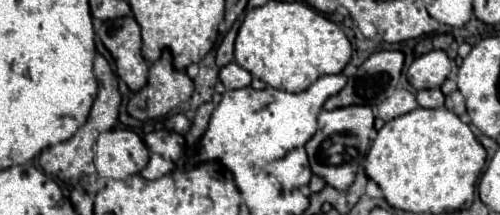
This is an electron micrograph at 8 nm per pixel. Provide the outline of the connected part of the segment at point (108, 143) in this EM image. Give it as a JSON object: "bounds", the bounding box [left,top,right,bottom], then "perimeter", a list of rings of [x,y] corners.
{"bounds":[94,129,150,179],"perimeter":[[[112,129],[98,135],[94,165],[106,179],[126,179],[148,165],[150,151],[144,141],[128,129]]]}

